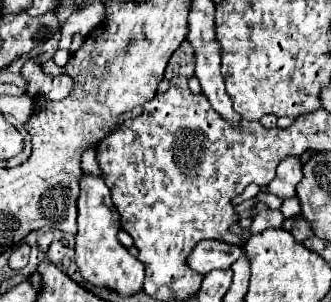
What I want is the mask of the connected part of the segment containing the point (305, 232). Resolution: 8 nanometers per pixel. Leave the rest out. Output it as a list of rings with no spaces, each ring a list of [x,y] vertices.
[[[301,214],[293,218],[293,228],[289,230],[293,234],[293,238],[297,238],[297,242],[303,242],[305,238],[313,236],[313,226],[309,226],[309,220],[305,220]]]

